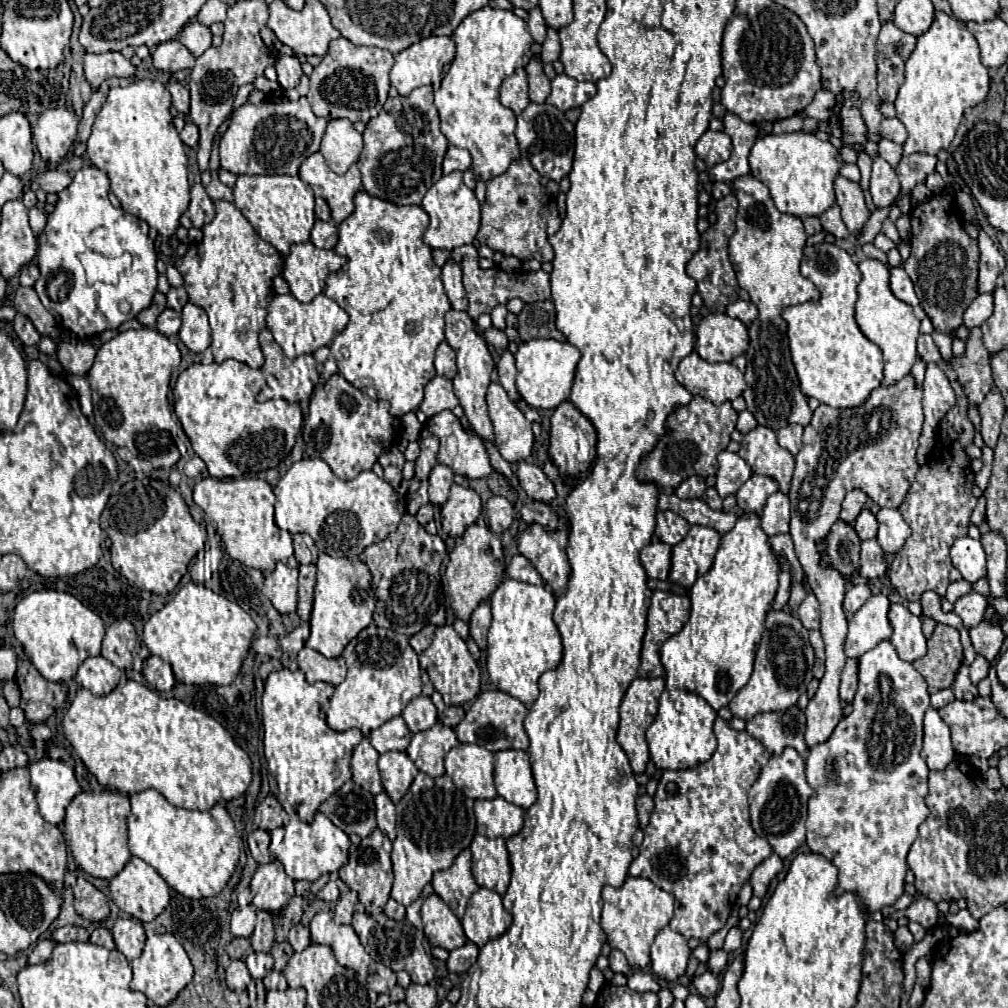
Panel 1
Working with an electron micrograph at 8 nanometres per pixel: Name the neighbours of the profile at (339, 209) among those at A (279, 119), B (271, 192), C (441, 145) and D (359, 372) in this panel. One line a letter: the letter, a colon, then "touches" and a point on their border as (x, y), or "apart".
A: touches (304, 160)
B: touches (307, 184)
C: touches (360, 176)
D: touches (353, 209)

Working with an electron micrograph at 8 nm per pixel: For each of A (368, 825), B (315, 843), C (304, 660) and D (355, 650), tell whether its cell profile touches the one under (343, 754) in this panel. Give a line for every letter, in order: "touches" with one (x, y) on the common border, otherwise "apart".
A: touches (333, 793)
B: touches (302, 820)
C: touches (314, 682)
D: touches (338, 730)

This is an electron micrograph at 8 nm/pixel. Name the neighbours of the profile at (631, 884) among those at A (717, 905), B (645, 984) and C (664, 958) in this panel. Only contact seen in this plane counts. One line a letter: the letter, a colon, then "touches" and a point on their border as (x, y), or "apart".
A: touches (662, 889)
B: touches (641, 968)
C: touches (651, 945)

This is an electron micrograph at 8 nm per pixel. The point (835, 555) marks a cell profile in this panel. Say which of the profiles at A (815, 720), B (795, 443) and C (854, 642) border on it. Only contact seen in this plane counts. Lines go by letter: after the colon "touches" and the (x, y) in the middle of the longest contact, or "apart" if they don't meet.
A: touches (823, 552)
B: apart
C: apart

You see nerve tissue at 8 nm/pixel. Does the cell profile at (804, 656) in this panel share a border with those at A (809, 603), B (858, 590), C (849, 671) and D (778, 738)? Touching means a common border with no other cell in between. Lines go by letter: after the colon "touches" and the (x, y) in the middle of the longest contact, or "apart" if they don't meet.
A: touches (801, 621)
B: apart
C: apart
D: touches (770, 710)

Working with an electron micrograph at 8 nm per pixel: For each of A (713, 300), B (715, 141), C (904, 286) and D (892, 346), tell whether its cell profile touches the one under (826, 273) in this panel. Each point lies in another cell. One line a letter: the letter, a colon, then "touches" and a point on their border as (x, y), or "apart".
A: apart
B: apart
C: apart
D: touches (859, 326)

